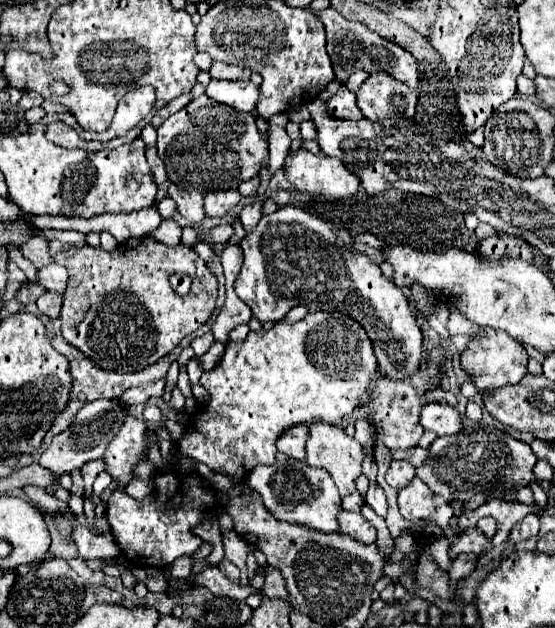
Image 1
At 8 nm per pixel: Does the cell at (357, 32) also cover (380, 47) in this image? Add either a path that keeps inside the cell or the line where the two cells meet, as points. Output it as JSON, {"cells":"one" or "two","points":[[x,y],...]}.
{"cells":"one","points":[[380,45]]}

